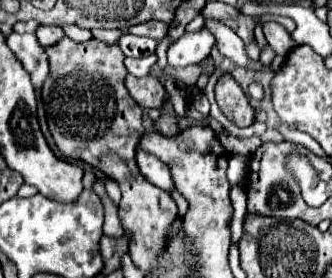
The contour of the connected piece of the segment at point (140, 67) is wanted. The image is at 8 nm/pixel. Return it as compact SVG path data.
M152 53L152 55L148 55L148 57L138 57L138 59L126 57L126 59L124 59L124 65L126 65L128 73L132 73L132 75L136 75L136 77L144 77L144 75L148 75L150 67L152 67L156 61L158 61L158 57L156 57L156 53Z

